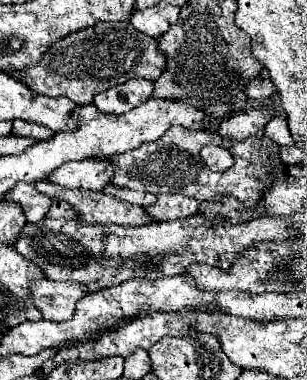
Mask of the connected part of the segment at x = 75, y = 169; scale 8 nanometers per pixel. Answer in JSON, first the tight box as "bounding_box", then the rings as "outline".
{"bounding_box":[49,159,115,191],"outline":[[[85,159],[85,161],[69,161],[61,165],[55,173],[49,175],[49,181],[59,183],[67,189],[91,189],[101,191],[107,183],[111,183],[115,173],[115,165],[107,159]]]}

